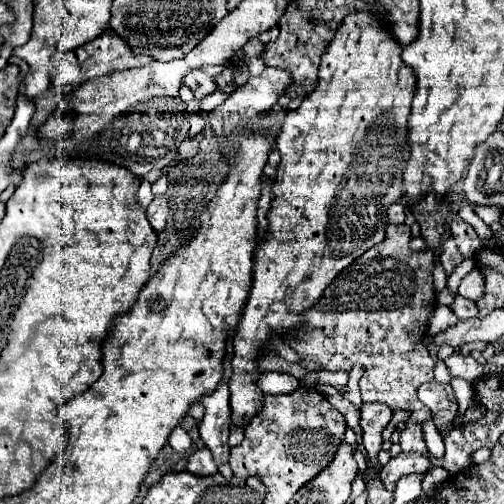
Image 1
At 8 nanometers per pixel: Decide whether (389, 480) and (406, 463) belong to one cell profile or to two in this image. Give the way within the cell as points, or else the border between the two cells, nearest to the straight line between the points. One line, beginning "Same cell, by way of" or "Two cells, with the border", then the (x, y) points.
Same cell, by way of (396, 472)

